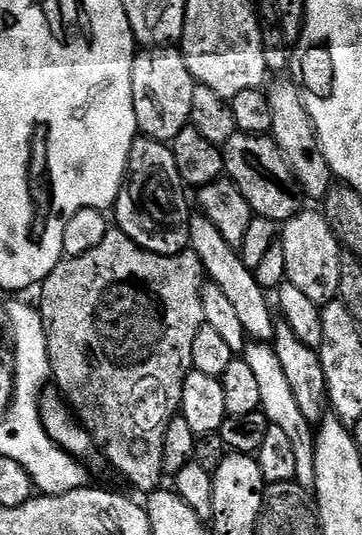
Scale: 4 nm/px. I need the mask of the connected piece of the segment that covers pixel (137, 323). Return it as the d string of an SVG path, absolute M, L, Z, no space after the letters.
M111 227L107 235L103 235L103 243L99 247L91 247L78 257L65 257L47 275L47 279L42 281L39 286L41 292L41 305L39 312L41 322L47 335L47 351L49 352L49 362L53 368L51 381L56 388L61 390L61 396L69 403L69 408L73 410L78 421L84 425L86 431L93 436L94 446L113 464L113 469L117 473L122 473L142 495L154 493L157 489L162 488L163 474L163 435L167 423L178 416L183 399L183 383L187 375L192 370L191 347L195 343L195 335L199 335L201 326L205 324L203 315L203 299L201 298L201 287L203 284L203 270L199 255L195 255L192 248L184 249L181 253L176 253L170 257L164 257L158 253L147 251L139 247L125 234L122 229Z

